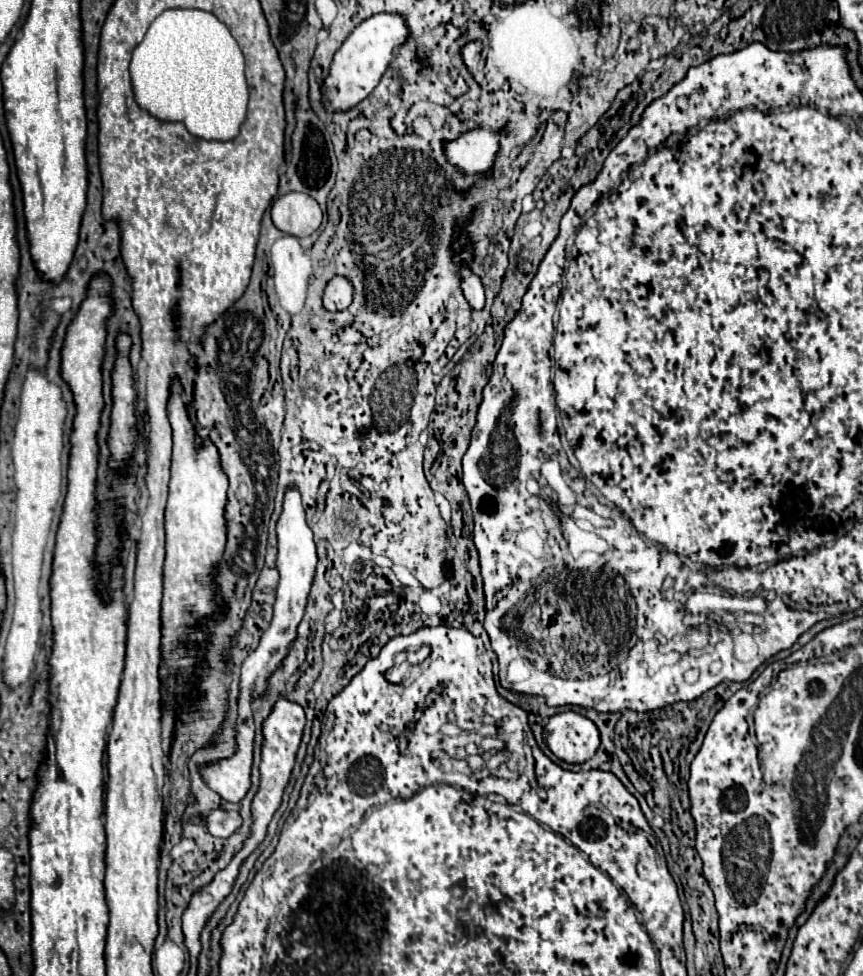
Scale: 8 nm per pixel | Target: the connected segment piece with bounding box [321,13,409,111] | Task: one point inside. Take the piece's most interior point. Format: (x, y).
(358, 65)

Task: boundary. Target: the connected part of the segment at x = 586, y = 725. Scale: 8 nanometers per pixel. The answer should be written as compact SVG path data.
M575 711L549 717L543 733L549 749L567 763L585 763L599 747L599 731L595 723Z

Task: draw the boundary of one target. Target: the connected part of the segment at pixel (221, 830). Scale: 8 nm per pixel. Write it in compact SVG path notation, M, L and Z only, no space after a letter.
M211 811L207 817L207 831L215 837L229 837L241 825L237 811Z

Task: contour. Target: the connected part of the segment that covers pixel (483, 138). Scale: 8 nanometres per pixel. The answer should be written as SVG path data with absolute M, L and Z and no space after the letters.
M473 129L447 143L447 159L463 173L489 171L499 151L499 133L491 129Z

